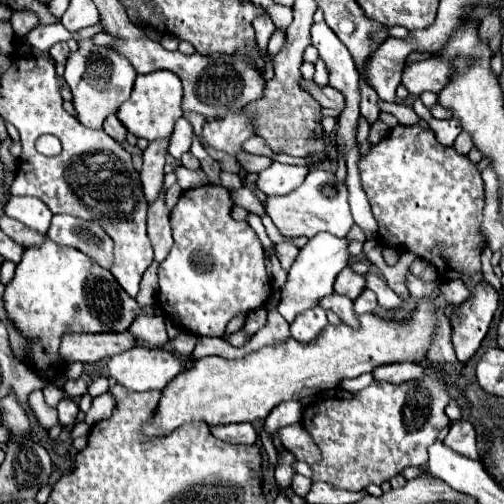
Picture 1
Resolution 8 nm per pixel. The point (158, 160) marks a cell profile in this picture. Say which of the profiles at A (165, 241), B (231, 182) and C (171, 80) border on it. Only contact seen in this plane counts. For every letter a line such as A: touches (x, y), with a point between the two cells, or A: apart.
A: touches (157, 195)
B: apart
C: touches (160, 138)

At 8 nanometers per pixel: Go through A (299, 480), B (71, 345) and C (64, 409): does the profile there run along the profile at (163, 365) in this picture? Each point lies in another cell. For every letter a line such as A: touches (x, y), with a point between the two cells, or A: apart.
A: apart
B: touches (122, 352)
C: apart

